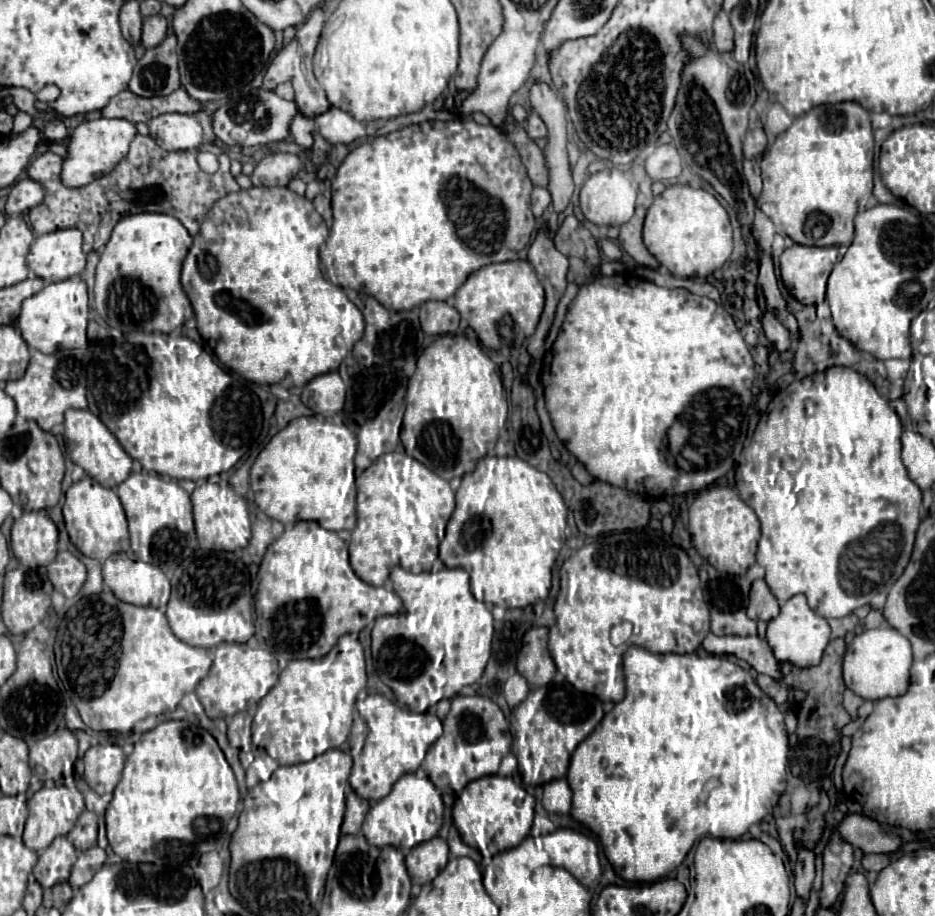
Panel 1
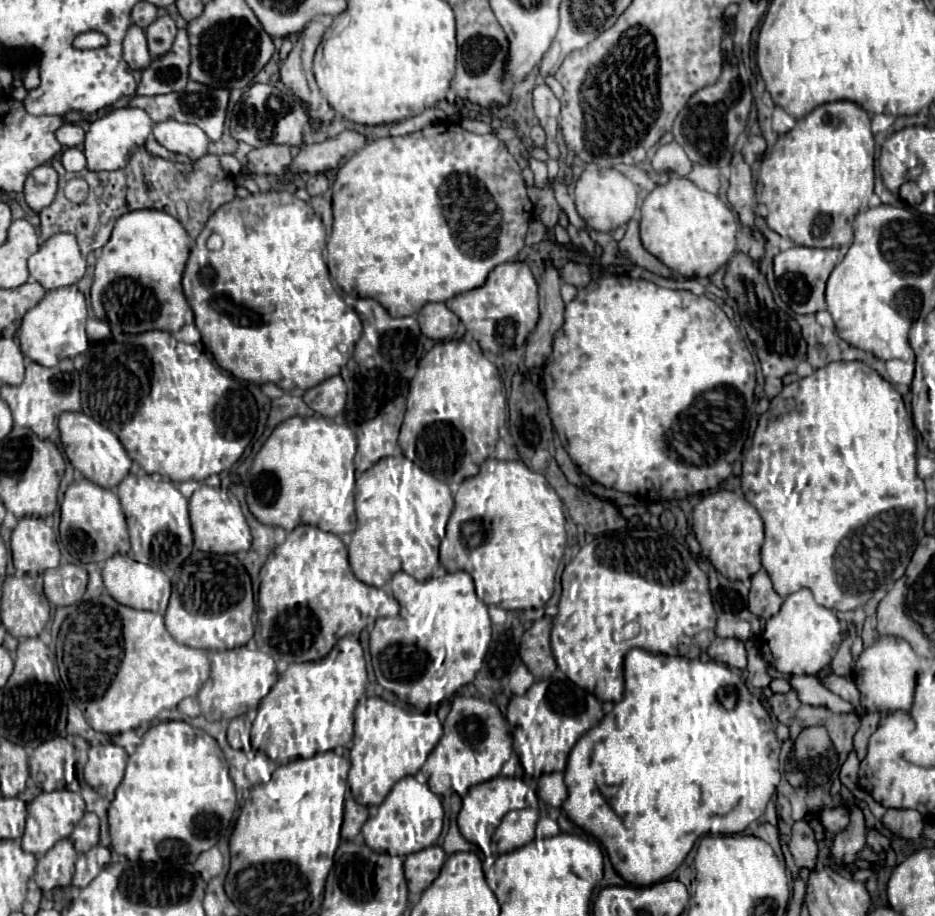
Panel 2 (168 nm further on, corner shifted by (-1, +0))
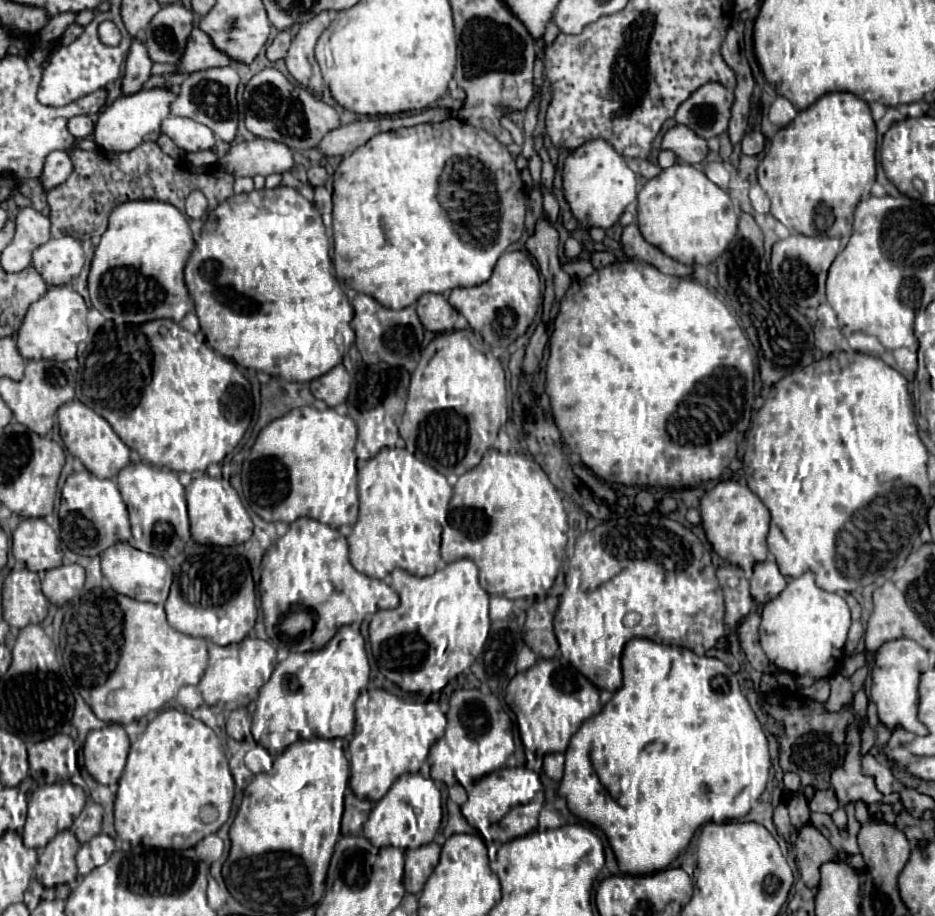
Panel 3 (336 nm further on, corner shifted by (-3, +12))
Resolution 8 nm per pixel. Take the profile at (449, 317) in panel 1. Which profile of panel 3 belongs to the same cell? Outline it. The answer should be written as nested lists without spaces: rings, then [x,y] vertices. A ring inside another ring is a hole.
[[[424,294],[418,300],[418,316],[426,330],[448,332],[454,328],[458,312],[442,294]]]

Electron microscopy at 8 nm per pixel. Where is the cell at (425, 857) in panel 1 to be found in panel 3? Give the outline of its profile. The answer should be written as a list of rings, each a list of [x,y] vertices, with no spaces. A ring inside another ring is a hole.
[[[436,842],[424,844],[422,848],[406,850],[406,868],[404,868],[404,886],[412,894],[420,894],[428,876],[436,868],[440,858],[440,846]]]

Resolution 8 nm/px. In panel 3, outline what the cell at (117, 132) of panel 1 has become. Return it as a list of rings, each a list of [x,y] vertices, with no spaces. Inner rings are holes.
[[[166,88],[140,90],[128,96],[116,98],[106,110],[100,112],[100,118],[94,126],[94,142],[106,152],[130,152],[138,144],[156,140],[160,136],[160,122],[170,114],[170,102],[174,94]]]

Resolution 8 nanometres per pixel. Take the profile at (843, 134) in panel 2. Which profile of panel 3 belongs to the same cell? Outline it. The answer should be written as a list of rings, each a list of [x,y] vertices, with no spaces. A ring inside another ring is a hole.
[[[830,92],[830,94],[824,94],[812,106],[808,106],[806,110],[802,110],[786,128],[780,128],[776,132],[776,136],[772,138],[770,150],[766,152],[764,160],[758,166],[758,182],[760,182],[760,186],[762,186],[766,195],[756,196],[761,198],[765,197],[765,200],[756,199],[753,201],[754,212],[758,212],[758,214],[770,214],[770,216],[776,218],[776,224],[780,222],[780,224],[788,226],[790,230],[794,230],[798,234],[804,234],[804,236],[832,236],[832,238],[842,238],[844,234],[850,236],[852,234],[852,214],[854,214],[854,208],[856,208],[856,204],[858,204],[864,188],[866,186],[872,187],[876,181],[876,156],[874,154],[876,154],[876,124],[872,120],[872,114],[870,114],[868,104],[862,98],[858,98],[858,96],[850,94],[850,92]]]

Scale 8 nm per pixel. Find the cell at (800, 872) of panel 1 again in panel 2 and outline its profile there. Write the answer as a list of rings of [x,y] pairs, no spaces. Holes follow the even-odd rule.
[[[804,820],[794,822],[792,840],[790,840],[788,848],[790,848],[790,854],[794,856],[798,868],[808,868],[808,870],[814,868],[818,846],[816,846],[816,838],[814,838],[812,828]]]

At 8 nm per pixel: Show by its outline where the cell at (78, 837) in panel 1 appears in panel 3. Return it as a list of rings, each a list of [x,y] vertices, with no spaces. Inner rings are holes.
[[[88,802],[82,814],[74,820],[70,830],[76,834],[80,844],[86,844],[96,834],[100,834],[100,826],[102,826],[102,806],[96,802]]]

